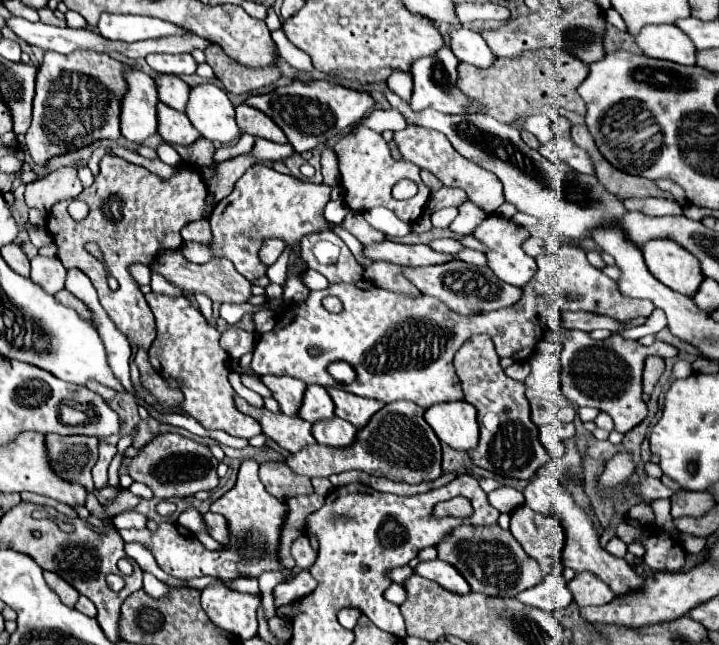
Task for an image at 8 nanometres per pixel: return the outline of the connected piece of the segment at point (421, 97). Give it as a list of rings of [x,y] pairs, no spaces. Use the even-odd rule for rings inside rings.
[[[443,47],[437,55],[433,57],[425,57],[413,63],[411,71],[413,71],[413,97],[411,97],[411,109],[413,111],[423,111],[423,109],[435,109],[439,113],[447,113],[447,115],[461,115],[467,113],[469,107],[475,107],[475,113],[485,115],[487,109],[483,105],[475,105],[471,99],[467,99],[463,95],[463,91],[457,89],[457,65],[459,61],[455,59],[455,53],[449,51],[449,47]]]

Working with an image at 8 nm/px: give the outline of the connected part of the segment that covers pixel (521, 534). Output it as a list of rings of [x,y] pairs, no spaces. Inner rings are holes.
[[[521,505],[511,513],[511,533],[525,553],[539,563],[543,579],[549,573],[562,575],[551,571],[559,563],[565,545],[563,525],[557,517],[545,517],[531,511],[527,505]],[[545,561],[549,562],[547,568],[543,568]]]

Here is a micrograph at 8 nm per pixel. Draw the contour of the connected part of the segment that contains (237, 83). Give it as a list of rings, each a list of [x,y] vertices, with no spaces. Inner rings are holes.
[[[209,45],[205,49],[207,63],[213,67],[219,81],[225,85],[231,93],[245,93],[251,89],[259,89],[263,85],[271,85],[281,77],[279,67],[264,67],[261,69],[249,69],[233,59],[229,59],[219,45]]]

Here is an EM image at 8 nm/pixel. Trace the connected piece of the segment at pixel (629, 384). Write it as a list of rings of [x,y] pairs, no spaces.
[[[559,329],[555,333],[555,339],[563,343],[561,351],[561,389],[563,395],[575,403],[585,407],[595,407],[607,415],[613,417],[615,429],[621,433],[631,431],[637,423],[641,423],[647,417],[647,405],[641,399],[641,373],[643,363],[649,355],[659,357],[675,357],[677,349],[673,345],[655,341],[651,347],[641,345],[633,339],[623,339],[621,335],[613,335],[607,341],[603,341],[603,347],[595,345],[595,339],[591,339],[587,333],[579,329]]]

